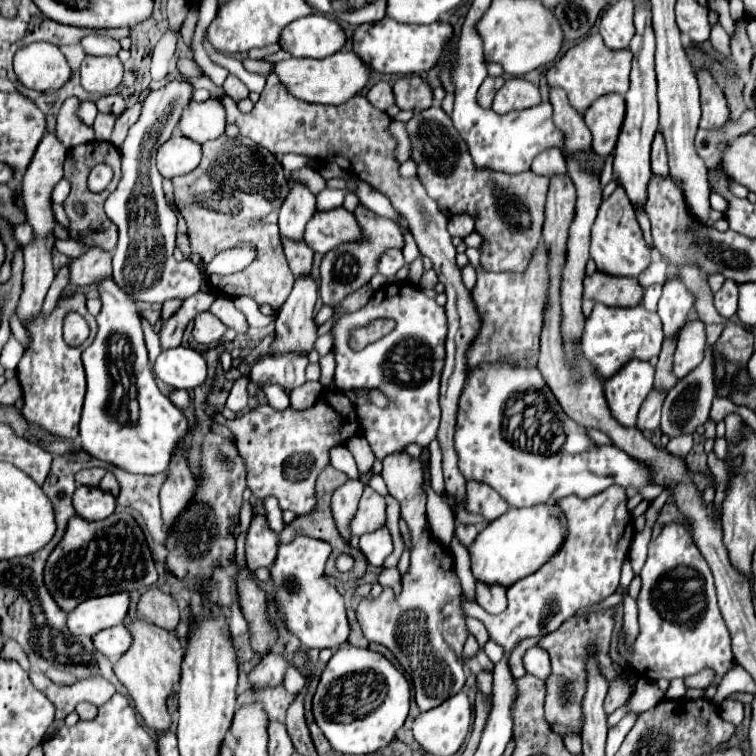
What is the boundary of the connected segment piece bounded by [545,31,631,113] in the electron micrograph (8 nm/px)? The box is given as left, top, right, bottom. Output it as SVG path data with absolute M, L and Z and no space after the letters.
M597 31L589 33L585 39L581 39L575 47L571 47L561 59L553 63L553 67L547 71L547 83L549 87L565 89L571 107L575 107L577 113L585 113L593 101L597 101L601 95L607 93L627 93L629 87L629 71L631 71L631 51L611 51L603 45L603 39Z

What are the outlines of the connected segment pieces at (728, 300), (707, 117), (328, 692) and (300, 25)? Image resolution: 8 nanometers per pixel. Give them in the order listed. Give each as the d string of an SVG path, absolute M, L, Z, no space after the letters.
M725 281L715 293L715 309L725 319L731 319L737 313L737 285L733 281Z
M699 71L697 79L701 87L701 111L703 111L699 127L713 129L725 125L729 121L729 107L721 89L715 85L709 71Z
M343 645L327 663L315 697L313 715L329 743L345 755L367 755L387 747L407 719L411 689L405 675L381 653Z
M317 13L293 21L281 33L281 49L293 57L325 59L341 51L345 41L343 29L333 19Z

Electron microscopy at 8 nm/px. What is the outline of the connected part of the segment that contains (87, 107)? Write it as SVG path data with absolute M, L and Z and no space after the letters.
M83 101L81 103L81 107L79 107L79 117L81 117L81 121L88 126L92 126L95 117L97 117L97 107L95 103L91 103L91 101Z

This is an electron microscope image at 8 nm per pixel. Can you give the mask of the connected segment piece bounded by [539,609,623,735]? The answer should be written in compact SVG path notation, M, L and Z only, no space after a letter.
M613 609L597 615L585 615L585 617L571 617L567 619L555 633L549 633L545 639L539 641L543 649L551 655L551 675L545 683L547 687L547 699L545 699L545 717L551 723L551 729L559 735L579 731L581 729L581 699L583 699L583 687L585 687L585 645L597 643L597 663L601 673L611 681L617 677L623 669L613 663L607 655L609 641L613 631Z

